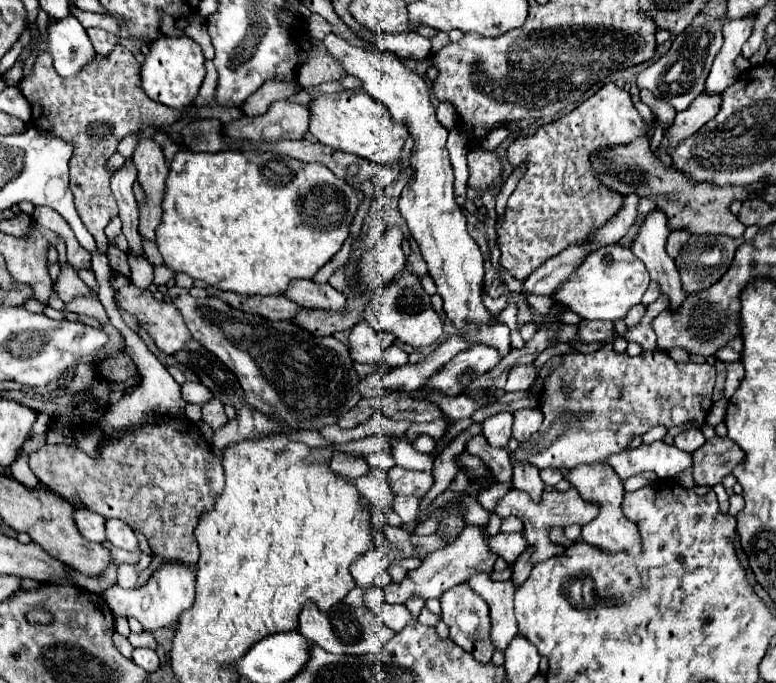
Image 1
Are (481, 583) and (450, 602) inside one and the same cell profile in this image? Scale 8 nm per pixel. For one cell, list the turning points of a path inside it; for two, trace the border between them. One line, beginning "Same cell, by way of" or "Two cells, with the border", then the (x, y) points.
Two cells, with the border (467, 582), (469, 587), (479, 597), (482, 597), (489, 606), (491, 618), (490, 638), (496, 648)

